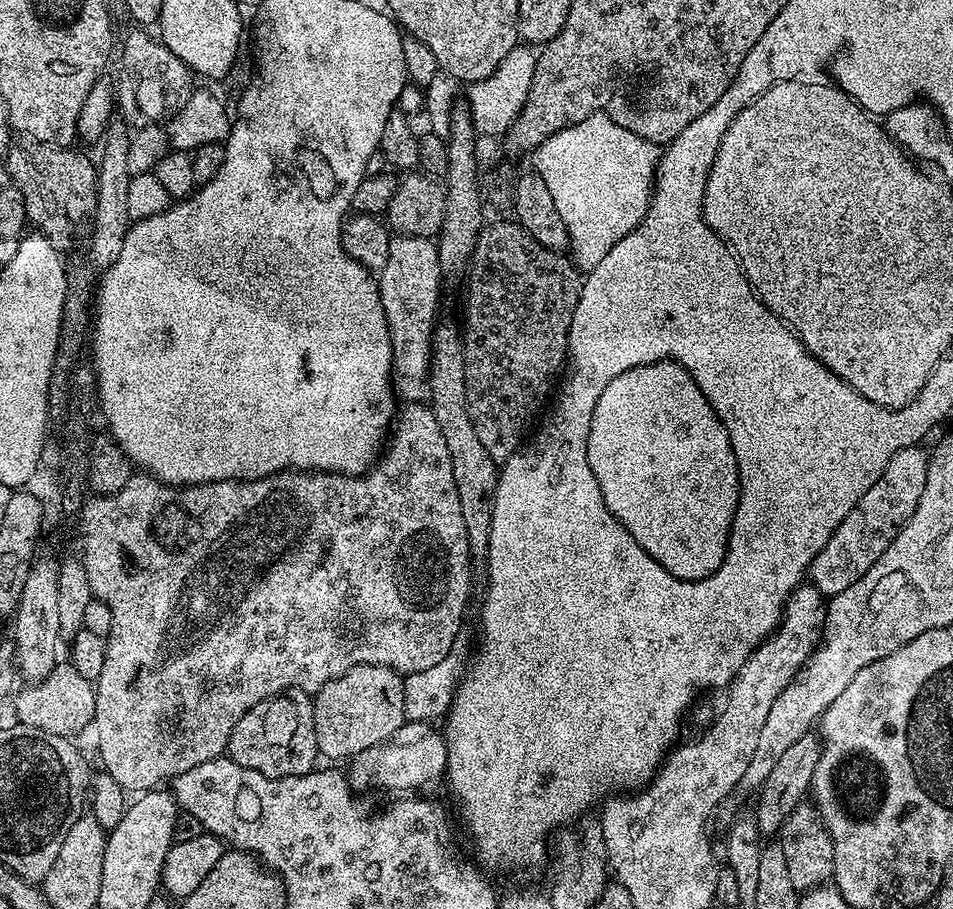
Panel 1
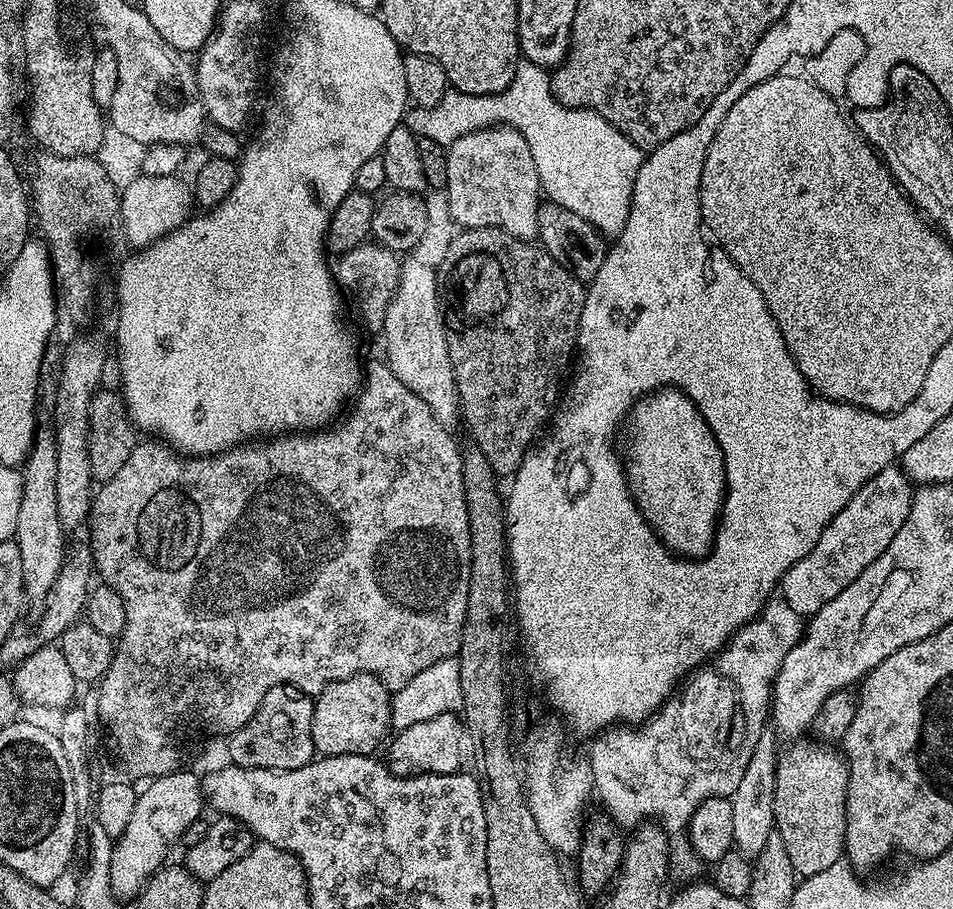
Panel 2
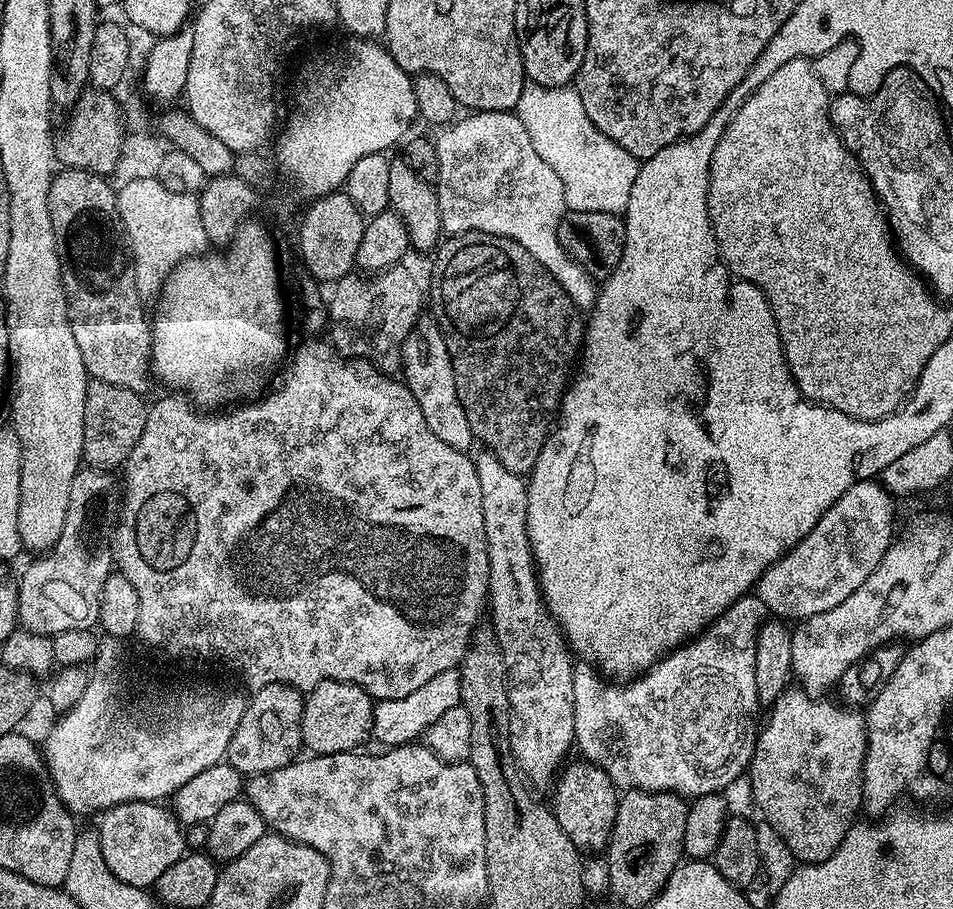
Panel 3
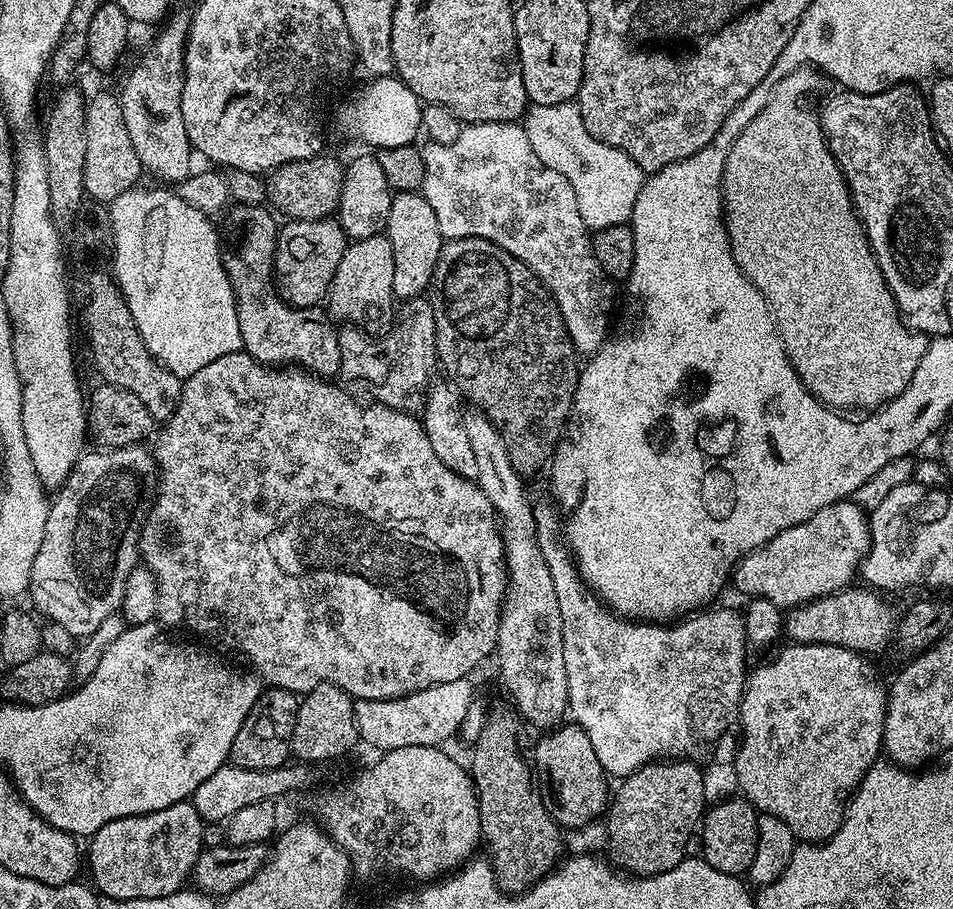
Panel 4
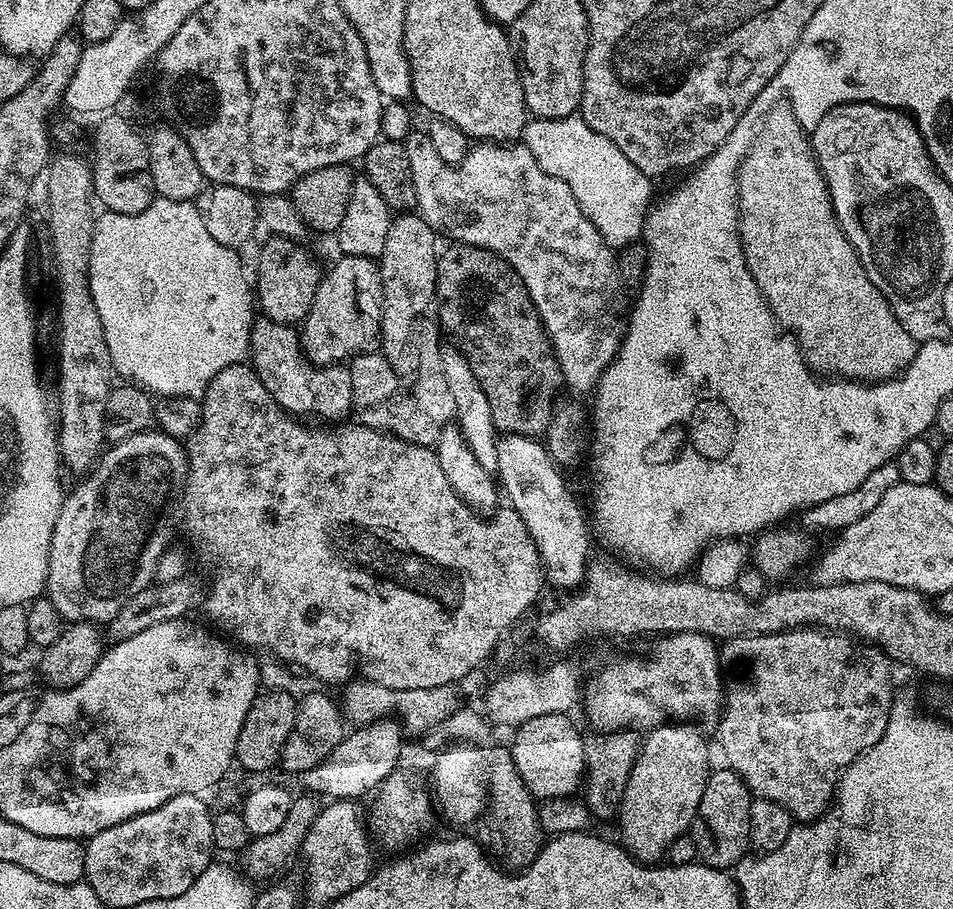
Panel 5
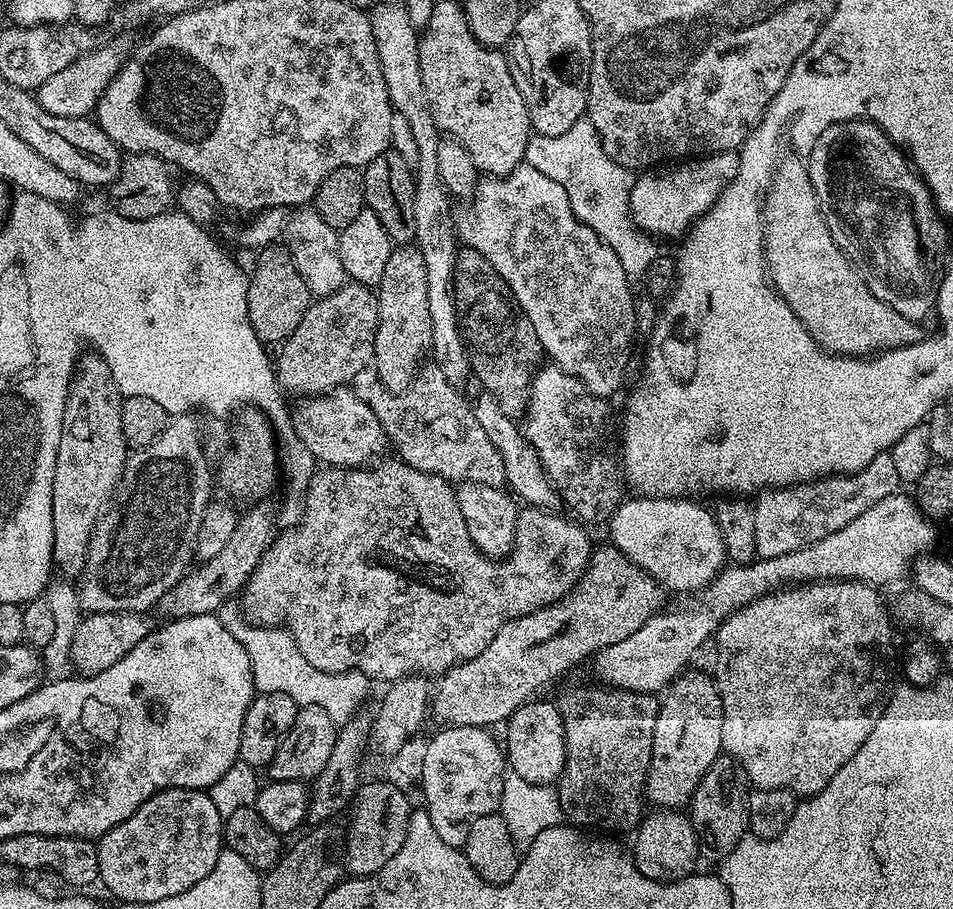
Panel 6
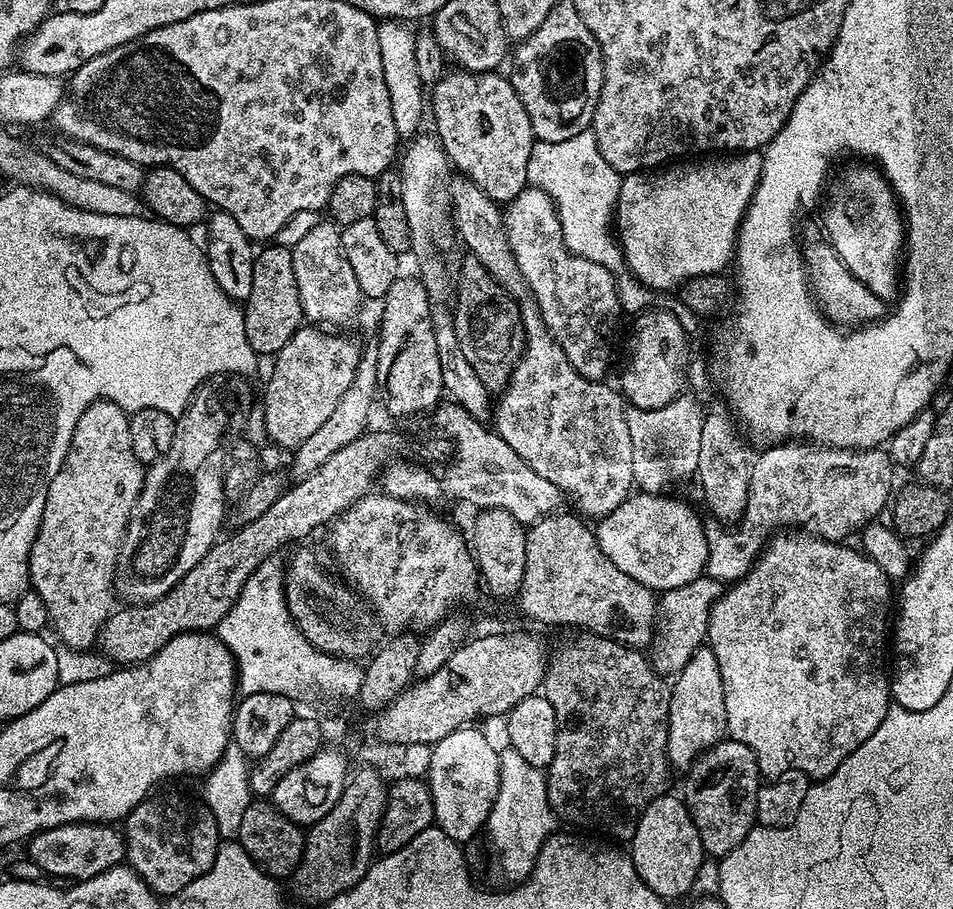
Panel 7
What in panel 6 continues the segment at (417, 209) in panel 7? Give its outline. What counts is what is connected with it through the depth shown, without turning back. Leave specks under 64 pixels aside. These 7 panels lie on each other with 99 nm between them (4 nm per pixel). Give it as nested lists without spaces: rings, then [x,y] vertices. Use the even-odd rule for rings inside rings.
[[[481,391],[479,395],[480,397],[472,404],[472,413],[474,418],[478,418],[478,426],[482,426],[486,438],[490,438],[490,442],[494,442],[494,450],[498,450],[498,454],[502,454],[504,478],[511,495],[525,505],[545,510],[551,509],[552,503],[557,503],[558,500],[556,490],[548,481],[548,475],[542,470],[542,466],[538,462],[534,450],[529,446],[528,440],[524,437],[521,427],[513,417],[506,415],[502,406],[498,406],[498,402],[489,392]]]

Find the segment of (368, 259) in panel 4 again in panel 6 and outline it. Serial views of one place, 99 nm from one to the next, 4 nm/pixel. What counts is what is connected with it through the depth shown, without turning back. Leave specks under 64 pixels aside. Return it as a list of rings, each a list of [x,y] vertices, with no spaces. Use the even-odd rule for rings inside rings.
[[[345,282],[338,290],[334,290],[334,294],[313,299],[306,314],[302,314],[302,322],[298,322],[294,334],[290,334],[279,349],[280,357],[275,357],[274,360],[276,380],[289,397],[290,395],[296,396],[295,398],[323,396],[331,388],[351,385],[352,379],[367,364],[369,367],[373,363],[374,338],[378,330],[376,297],[377,293],[367,284]]]

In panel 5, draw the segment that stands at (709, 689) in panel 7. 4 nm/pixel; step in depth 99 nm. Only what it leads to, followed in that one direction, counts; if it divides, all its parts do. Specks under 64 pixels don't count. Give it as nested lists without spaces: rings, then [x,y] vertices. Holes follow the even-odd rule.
[[[669,722],[651,729],[641,743],[617,808],[623,845],[641,863],[656,864],[692,827],[706,782],[708,740],[692,722]]]

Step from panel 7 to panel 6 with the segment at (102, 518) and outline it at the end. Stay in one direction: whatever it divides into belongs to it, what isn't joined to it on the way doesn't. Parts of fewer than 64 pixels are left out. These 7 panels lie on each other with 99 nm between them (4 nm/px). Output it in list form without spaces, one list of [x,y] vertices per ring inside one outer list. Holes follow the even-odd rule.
[[[88,350],[76,362],[72,385],[68,387],[68,397],[62,418],[62,438],[58,442],[58,458],[54,462],[54,486],[52,487],[52,513],[54,514],[54,550],[52,563],[60,568],[65,577],[79,577],[84,557],[88,554],[88,543],[96,521],[100,519],[108,499],[115,488],[121,487],[124,479],[124,465],[130,455],[128,439],[122,434],[122,406],[124,400],[118,386],[110,374],[110,366],[95,351]]]

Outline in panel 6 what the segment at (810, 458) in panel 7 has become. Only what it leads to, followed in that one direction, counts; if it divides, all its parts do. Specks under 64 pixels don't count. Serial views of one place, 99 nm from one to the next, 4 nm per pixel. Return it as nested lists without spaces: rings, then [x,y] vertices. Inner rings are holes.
[[[891,451],[878,454],[878,458],[870,462],[870,466],[852,472],[849,476],[825,476],[809,480],[806,484],[769,487],[755,497],[752,509],[757,557],[778,558],[779,555],[802,550],[804,545],[818,542],[819,539],[842,530],[900,487]]]

